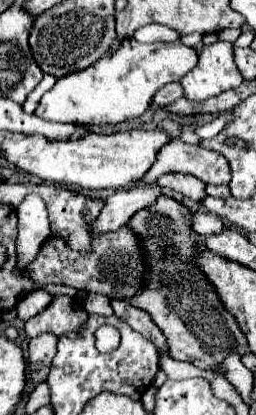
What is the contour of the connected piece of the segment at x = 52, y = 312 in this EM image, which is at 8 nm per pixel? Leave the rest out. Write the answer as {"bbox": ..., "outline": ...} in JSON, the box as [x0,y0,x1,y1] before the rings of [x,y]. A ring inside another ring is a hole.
{"bbox":[24,297,88,339],"outline":[[[54,297],[48,309],[26,321],[24,331],[28,339],[40,333],[52,333],[56,337],[78,337],[82,325],[88,321],[88,313],[76,305],[72,297]]]}

